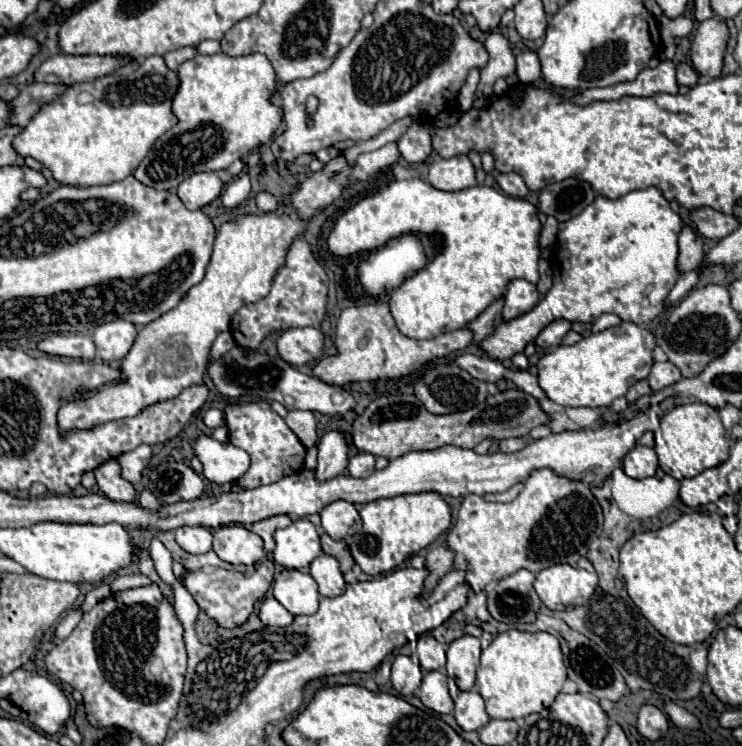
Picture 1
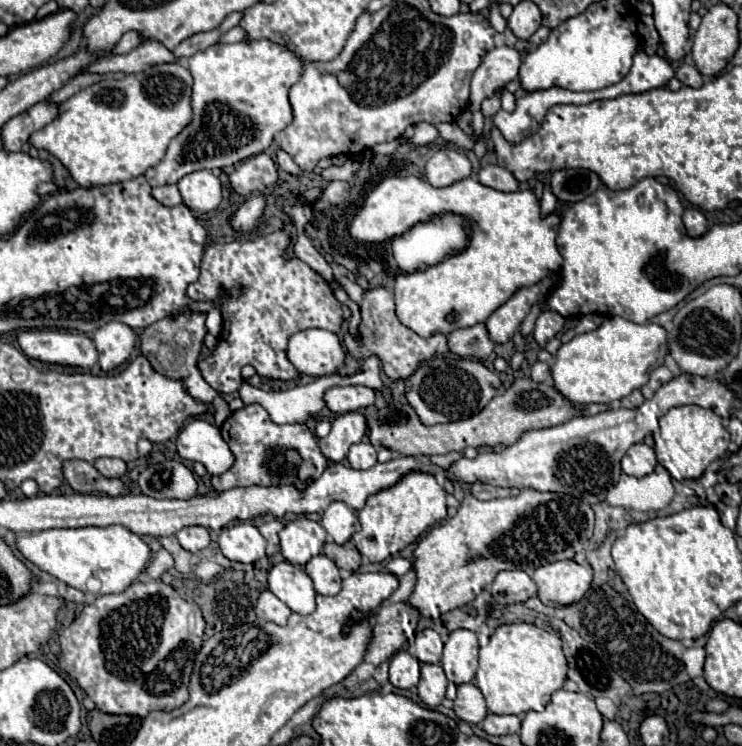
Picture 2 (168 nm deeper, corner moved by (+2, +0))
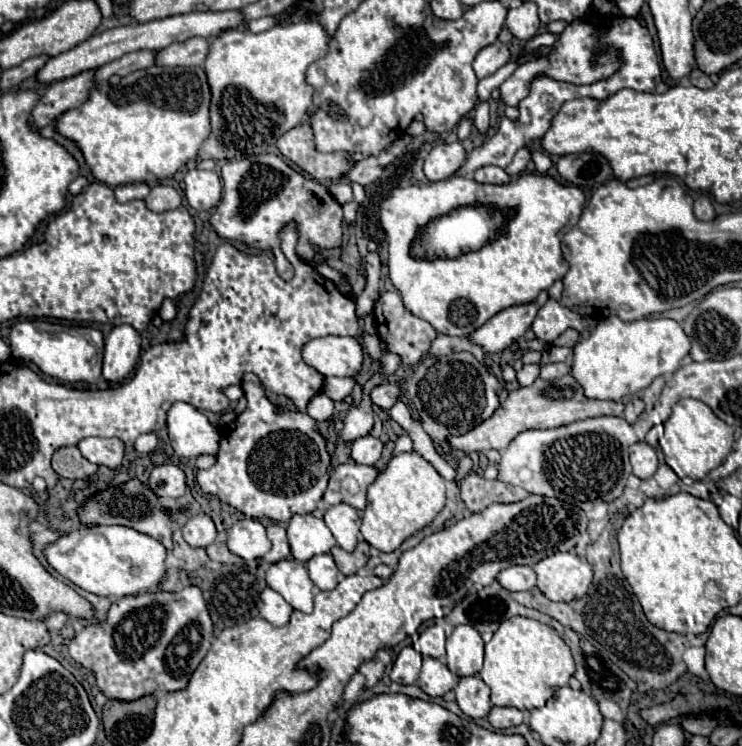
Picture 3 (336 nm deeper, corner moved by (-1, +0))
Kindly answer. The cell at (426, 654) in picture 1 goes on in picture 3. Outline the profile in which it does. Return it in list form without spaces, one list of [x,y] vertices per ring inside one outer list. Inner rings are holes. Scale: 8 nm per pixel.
[[[439,623],[429,625],[421,635],[419,635],[413,648],[421,653],[423,657],[435,657],[443,659],[445,657],[445,633]]]

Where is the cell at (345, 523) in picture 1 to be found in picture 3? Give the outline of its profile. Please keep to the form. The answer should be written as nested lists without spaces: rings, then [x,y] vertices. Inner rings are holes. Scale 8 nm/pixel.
[[[347,503],[333,505],[325,513],[325,523],[331,529],[333,537],[337,539],[337,545],[345,551],[353,551],[357,545],[357,535],[361,527],[361,515],[357,509],[353,509]]]

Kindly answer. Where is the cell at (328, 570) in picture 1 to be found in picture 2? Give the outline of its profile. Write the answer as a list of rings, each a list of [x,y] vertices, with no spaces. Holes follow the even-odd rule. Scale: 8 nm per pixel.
[[[316,555],[306,563],[306,573],[314,581],[314,589],[320,595],[336,595],[340,591],[340,571],[326,555]]]

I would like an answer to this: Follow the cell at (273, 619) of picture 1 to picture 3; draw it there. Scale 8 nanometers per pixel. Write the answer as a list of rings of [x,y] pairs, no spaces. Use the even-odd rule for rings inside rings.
[[[265,587],[263,593],[259,595],[257,609],[259,609],[261,617],[273,625],[287,625],[291,613],[293,613],[293,607],[277,591],[273,591],[269,587]]]

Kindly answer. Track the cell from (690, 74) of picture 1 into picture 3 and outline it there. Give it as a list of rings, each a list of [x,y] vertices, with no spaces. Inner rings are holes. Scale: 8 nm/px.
[[[697,67],[689,75],[689,83],[695,85],[695,87],[699,87],[699,89],[711,89],[713,87],[713,81],[701,69],[697,69]]]

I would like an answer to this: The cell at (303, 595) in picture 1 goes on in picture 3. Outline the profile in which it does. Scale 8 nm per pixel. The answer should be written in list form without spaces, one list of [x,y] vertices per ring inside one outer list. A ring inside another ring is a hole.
[[[283,559],[267,569],[267,585],[277,591],[293,609],[301,613],[313,611],[315,585],[307,575],[307,567],[295,559]]]

